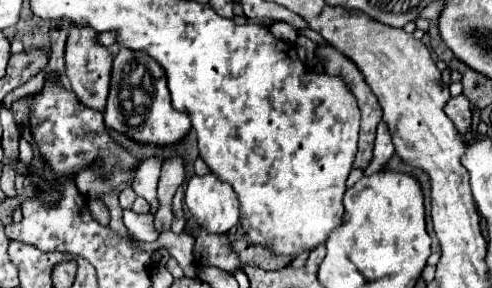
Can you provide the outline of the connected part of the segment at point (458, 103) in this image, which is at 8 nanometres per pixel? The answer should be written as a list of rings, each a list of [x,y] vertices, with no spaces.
[[[467,96],[451,98],[445,112],[453,120],[453,124],[457,126],[457,130],[461,134],[465,134],[465,132],[469,132],[473,128],[473,112],[471,112],[471,102],[469,102]]]

